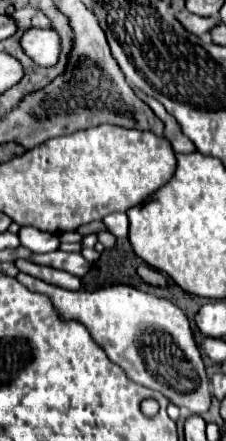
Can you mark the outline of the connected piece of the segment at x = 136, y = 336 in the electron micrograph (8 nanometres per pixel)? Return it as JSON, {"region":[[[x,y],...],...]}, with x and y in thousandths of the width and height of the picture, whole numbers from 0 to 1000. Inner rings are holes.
{"region":[[[80,619],[71,633],[115,655],[212,669],[283,723],[372,732],[407,769],[469,796],[478,814],[531,828],[593,868],[708,887],[752,914],[823,923],[841,937],[903,941],[929,927],[929,864],[903,841],[885,791],[858,778],[823,714],[770,687],[575,646],[496,646],[434,660],[292,660],[115,619]]]}

